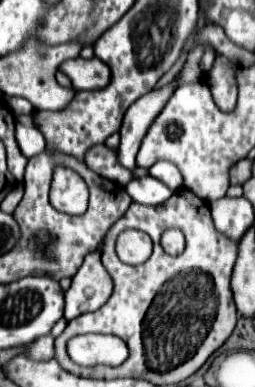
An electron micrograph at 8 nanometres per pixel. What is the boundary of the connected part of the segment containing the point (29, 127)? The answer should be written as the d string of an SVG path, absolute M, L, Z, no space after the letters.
M24 114L16 118L16 140L26 158L32 158L40 154L40 150L46 148L44 134L40 132L34 114Z

